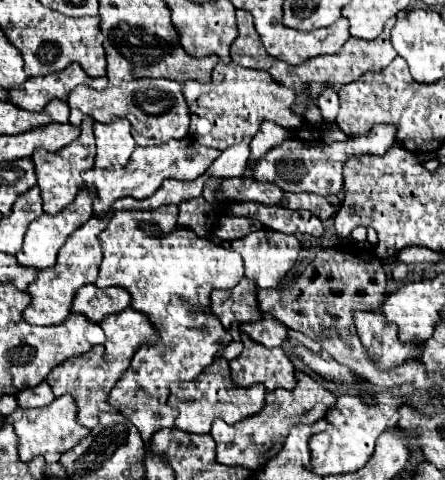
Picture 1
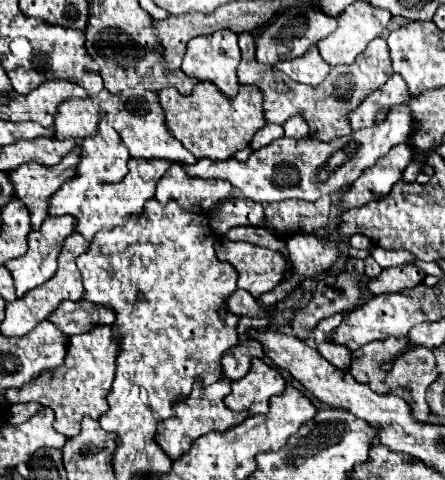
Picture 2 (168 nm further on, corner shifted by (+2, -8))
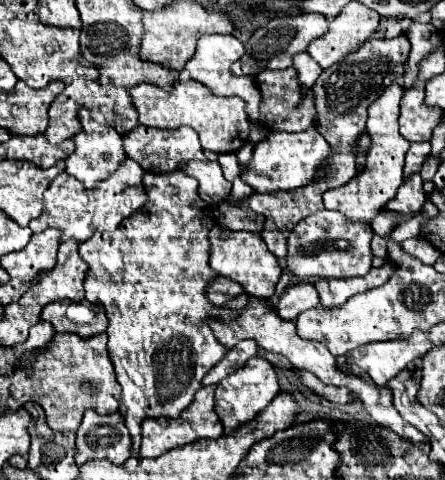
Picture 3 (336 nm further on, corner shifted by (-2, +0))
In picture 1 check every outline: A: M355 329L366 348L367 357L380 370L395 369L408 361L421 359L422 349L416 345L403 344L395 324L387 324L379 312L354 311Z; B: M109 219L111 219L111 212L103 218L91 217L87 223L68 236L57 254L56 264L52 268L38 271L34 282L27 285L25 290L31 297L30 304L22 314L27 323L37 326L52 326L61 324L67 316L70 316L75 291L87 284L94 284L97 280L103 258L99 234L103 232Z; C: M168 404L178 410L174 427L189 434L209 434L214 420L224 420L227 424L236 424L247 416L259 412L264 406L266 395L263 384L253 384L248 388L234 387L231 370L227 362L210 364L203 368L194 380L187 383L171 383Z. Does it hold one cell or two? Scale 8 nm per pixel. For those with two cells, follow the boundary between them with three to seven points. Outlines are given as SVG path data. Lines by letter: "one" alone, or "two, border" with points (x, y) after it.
A: one
B: one
C: one

